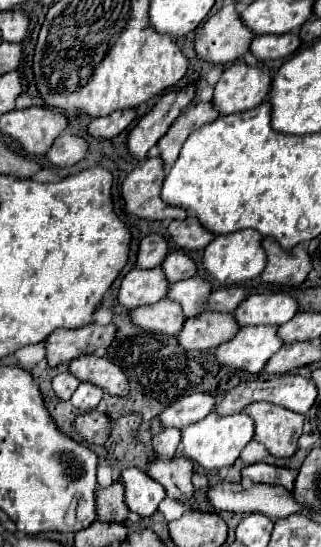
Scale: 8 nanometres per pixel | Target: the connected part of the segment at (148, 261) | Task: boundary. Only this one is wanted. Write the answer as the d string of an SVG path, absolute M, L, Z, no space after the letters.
M150 234L140 240L140 252L138 252L138 268L156 268L164 262L168 254L168 242L160 234Z

